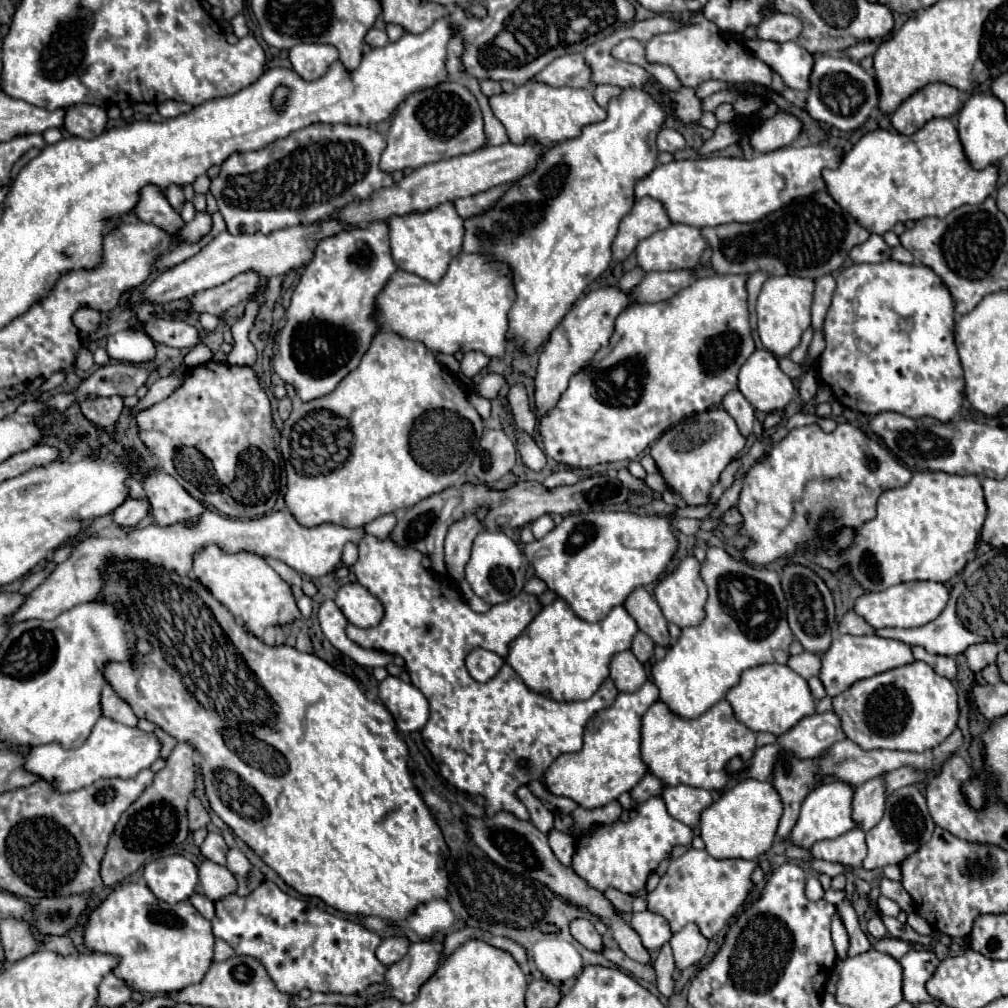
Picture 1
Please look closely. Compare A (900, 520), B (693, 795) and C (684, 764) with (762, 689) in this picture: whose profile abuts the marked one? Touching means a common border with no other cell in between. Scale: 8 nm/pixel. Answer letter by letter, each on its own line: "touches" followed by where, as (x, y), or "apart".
A: apart
B: apart
C: touches (737, 718)

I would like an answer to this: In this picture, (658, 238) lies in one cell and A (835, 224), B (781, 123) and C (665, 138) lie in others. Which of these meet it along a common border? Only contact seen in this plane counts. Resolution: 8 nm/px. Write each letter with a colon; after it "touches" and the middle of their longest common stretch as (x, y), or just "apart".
A: touches (703, 237)
B: apart
C: apart

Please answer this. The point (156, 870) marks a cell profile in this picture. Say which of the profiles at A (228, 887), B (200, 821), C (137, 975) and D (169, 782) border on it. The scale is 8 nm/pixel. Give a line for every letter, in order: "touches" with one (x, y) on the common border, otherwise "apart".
A: touches (198, 877)
B: apart
C: touches (157, 897)
D: touches (157, 858)

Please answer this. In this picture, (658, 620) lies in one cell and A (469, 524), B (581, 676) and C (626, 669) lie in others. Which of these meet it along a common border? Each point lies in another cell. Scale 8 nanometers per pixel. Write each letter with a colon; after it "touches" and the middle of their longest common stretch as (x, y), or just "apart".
A: apart
B: touches (631, 617)
C: apart

